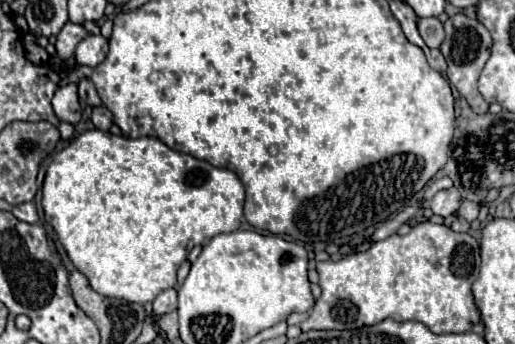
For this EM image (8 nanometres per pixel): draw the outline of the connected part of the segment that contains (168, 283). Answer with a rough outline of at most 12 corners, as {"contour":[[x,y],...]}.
{"contour":[[99,129],[45,221],[99,295],[151,303],[239,229],[229,169]]}

